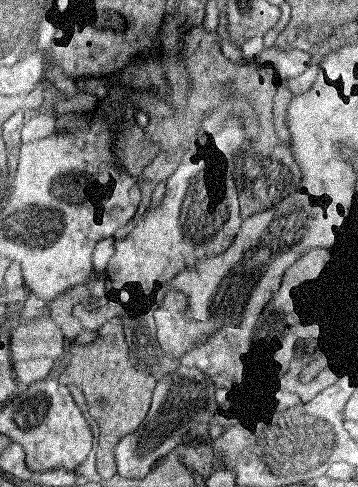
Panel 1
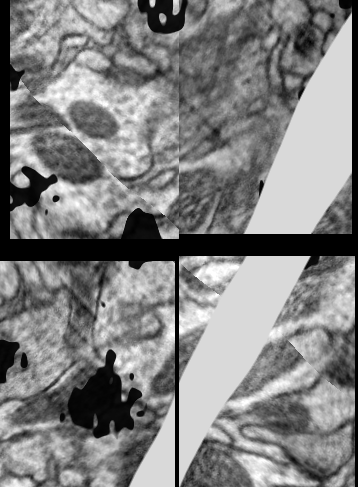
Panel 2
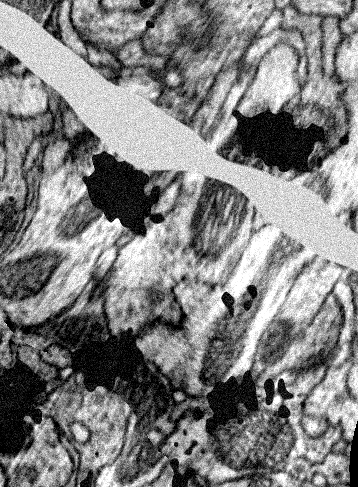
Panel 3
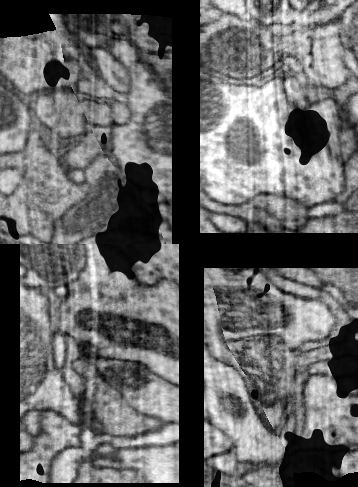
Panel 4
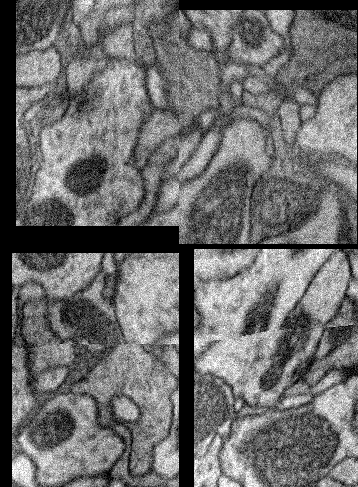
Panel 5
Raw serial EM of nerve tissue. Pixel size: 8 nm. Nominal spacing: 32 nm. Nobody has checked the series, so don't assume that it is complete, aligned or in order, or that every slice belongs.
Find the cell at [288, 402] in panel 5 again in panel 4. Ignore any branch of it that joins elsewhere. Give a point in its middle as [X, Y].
[58, 345]

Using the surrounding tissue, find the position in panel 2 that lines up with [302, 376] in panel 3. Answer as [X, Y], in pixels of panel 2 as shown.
[294, 470]

